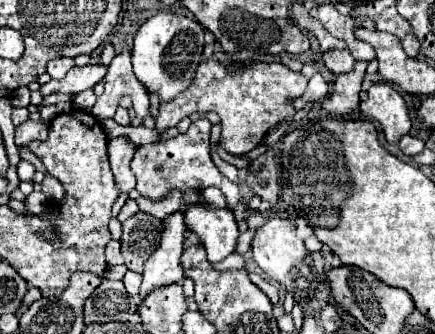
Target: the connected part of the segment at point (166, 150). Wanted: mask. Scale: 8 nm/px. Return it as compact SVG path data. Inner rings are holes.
M197 118L191 122L191 126L185 134L179 134L171 140L161 140L155 144L139 146L139 150L135 152L135 156L131 160L131 170L139 172L139 176L135 176L137 178L137 190L147 198L159 200L171 188L205 190L207 186L215 186L225 194L227 208L233 212L235 206L241 202L239 188L237 188L237 184L227 180L217 170L217 166L213 164L211 154L209 154L209 150L211 150L209 148L209 130L211 130L211 122L207 118Z

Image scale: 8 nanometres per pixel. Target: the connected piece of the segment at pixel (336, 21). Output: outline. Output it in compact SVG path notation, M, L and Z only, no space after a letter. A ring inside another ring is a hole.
M323 4L323 6L317 6L311 10L311 16L317 18L335 38L342 39L346 42L349 49L349 42L351 40L357 40L353 29L357 27L357 23L352 23L352 17L344 16L337 12L337 8L333 4ZM350 22L350 29L347 30L347 25ZM356 25L356 26L355 26ZM342 27L342 28L341 28Z

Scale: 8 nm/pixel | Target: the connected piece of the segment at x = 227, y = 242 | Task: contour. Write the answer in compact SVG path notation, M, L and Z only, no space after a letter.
M187 204L183 210L185 224L201 238L209 262L221 262L237 244L237 224L227 208L213 208L209 204Z

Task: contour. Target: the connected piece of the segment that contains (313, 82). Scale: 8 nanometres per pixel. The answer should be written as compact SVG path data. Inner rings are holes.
M315 74L315 76L309 80L309 84L307 84L305 94L299 98L299 106L321 102L327 94L329 94L329 86L327 86L327 82L323 80L321 74Z

